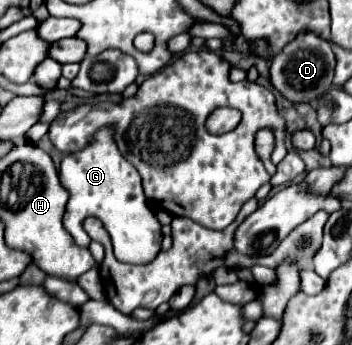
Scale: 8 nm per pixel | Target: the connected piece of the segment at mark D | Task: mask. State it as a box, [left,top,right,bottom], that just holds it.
[269,33,335,103]

